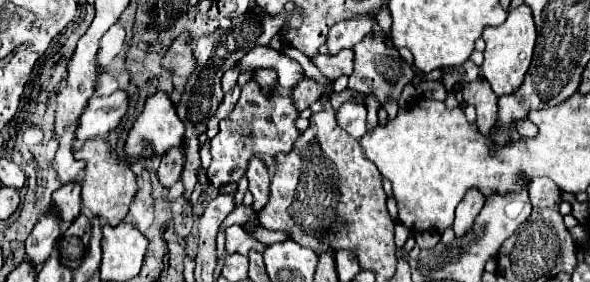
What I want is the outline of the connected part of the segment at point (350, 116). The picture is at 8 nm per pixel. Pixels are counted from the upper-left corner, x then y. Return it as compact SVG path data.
M345 102L337 110L337 124L355 140L359 140L367 132L367 110L363 104Z

